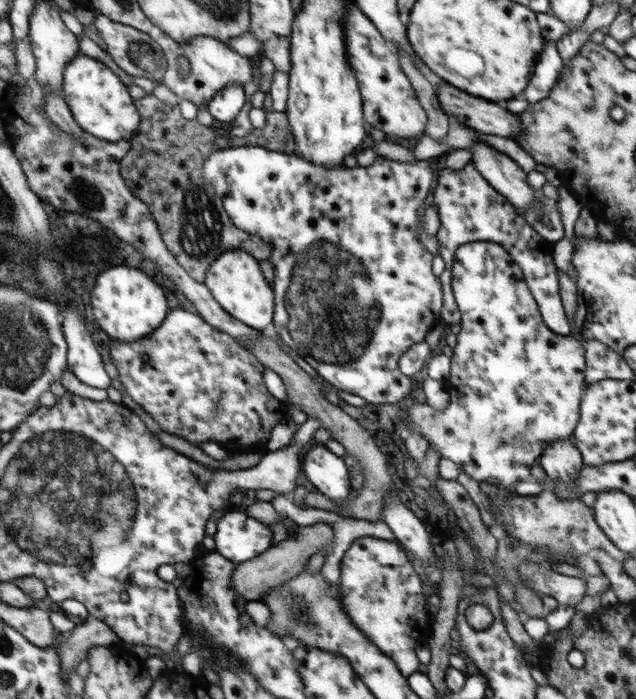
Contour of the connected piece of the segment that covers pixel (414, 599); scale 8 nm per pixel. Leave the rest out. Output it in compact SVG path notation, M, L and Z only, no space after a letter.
M373 536L357 538L342 558L338 587L341 605L345 608L345 613L369 638L371 643L376 645L386 656L389 656L404 676L410 676L413 672L418 671L420 661L416 657L416 648L418 648L418 644L426 643L430 639L433 624L420 576L414 571L406 551L396 541Z

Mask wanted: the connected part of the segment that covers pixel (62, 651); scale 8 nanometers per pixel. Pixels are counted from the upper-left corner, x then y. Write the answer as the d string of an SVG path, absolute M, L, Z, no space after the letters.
M89 614L86 619L78 622L57 648L63 679L67 681L70 672L87 658L89 648L98 645L108 647L119 642L117 634L105 622Z

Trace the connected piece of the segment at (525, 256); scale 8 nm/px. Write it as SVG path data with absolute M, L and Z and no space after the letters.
M472 161L466 163L466 166L460 170L442 169L433 197L432 205L437 208L441 220L437 232L439 255L445 260L444 272L439 276L443 290L443 308L440 312L440 319L450 326L453 323L459 324L461 320L451 285L451 269L456 249L466 243L488 241L501 244L518 263L524 273L528 289L538 304L546 327L556 334L570 335L570 324L568 324L559 293L558 269L552 259L554 243L544 240L518 213L515 206L486 182Z

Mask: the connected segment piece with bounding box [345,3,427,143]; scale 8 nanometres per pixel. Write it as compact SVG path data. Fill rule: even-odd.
M352 3L345 12L345 45L349 65L357 79L367 127L378 128L386 135L396 134L404 143L408 138L421 137L427 114L402 70L395 45L387 42L360 7Z

